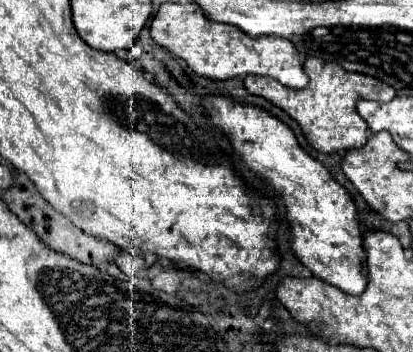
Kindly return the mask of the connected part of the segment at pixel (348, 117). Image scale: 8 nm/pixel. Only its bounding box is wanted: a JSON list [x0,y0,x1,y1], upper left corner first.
[243,55,395,153]

